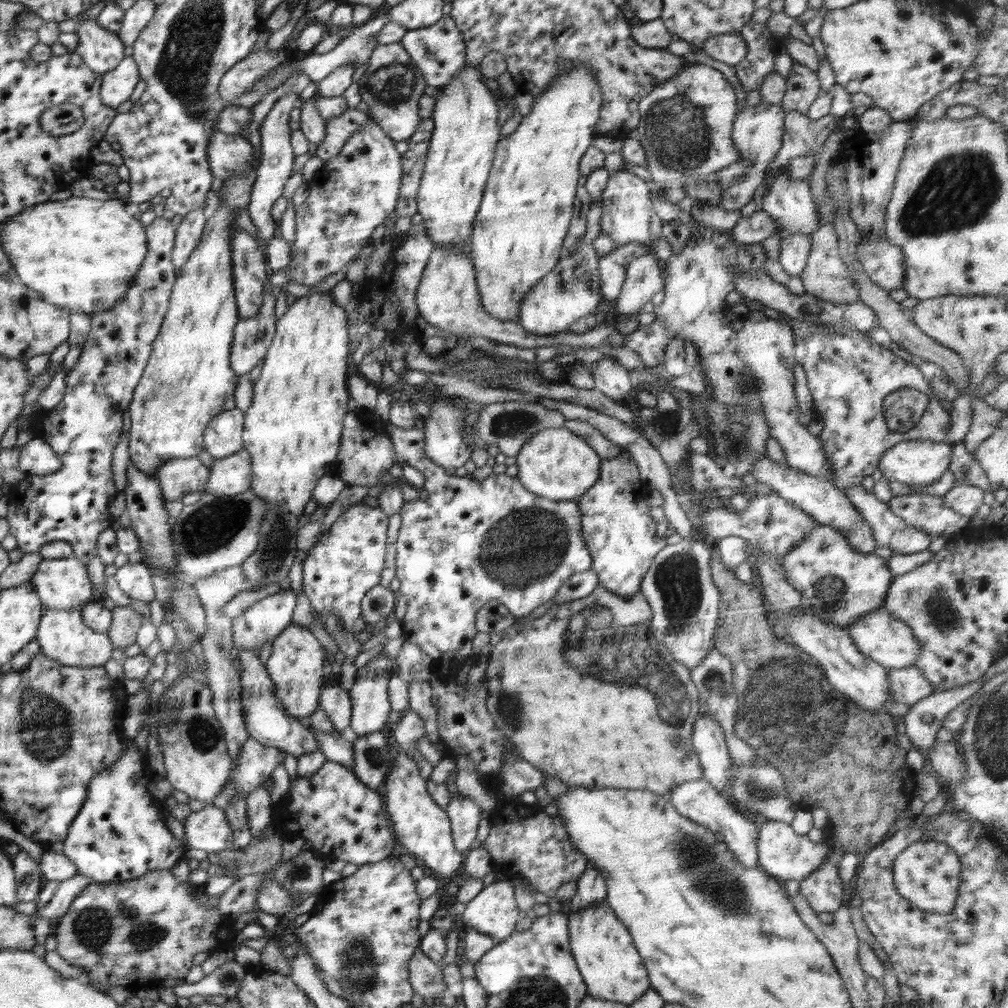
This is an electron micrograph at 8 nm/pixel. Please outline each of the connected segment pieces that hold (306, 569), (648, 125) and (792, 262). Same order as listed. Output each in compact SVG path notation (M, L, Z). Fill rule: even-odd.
M359 502L346 509L332 524L332 527L318 539L318 542L307 552L308 556L303 561L304 595L310 599L312 608L316 612L328 611L340 617L342 627L347 631L362 631L369 626L361 613L361 600L368 590L380 584L381 574L385 565L385 544L387 541L388 517L379 506L369 506Z
M702 63L688 64L674 78L658 84L639 104L640 124L637 139L640 141L650 176L659 184L688 184L690 182L713 180L718 170L738 161L740 153L732 143L732 124L738 114L736 92L717 69Z
M781 233L781 250L778 262L788 276L799 277L804 268L811 250L810 234Z

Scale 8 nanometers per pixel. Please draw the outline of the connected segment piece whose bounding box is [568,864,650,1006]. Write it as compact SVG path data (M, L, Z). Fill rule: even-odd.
M587 864L586 871L577 881L575 896L569 903L569 948L586 983L588 996L630 1006L650 988L648 969L633 944L628 928L607 905L606 896L605 875L594 865Z

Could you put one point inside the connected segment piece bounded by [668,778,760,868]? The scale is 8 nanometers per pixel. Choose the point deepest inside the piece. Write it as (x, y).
(698, 800)

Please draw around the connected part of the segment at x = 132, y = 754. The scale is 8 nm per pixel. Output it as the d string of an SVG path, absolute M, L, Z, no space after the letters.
M134 740L128 742L112 767L92 777L87 802L80 807L75 822L68 829L67 838L63 840L63 853L77 866L80 875L90 878L94 883L126 883L155 871L172 869L185 856L188 849L185 840L175 838L166 826L165 817L168 811L165 800L157 799L148 790L148 785L154 781L147 755L140 753Z

